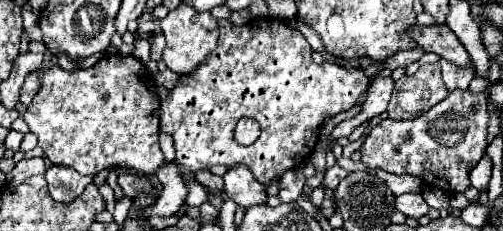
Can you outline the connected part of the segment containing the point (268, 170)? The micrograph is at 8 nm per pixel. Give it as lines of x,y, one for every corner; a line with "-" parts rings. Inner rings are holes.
251,19
247,25
219,21
219,31
221,35
215,51
207,55
191,75
181,75
169,97
161,101
161,131
167,131
167,135
173,137
175,161
185,169
195,173
213,165
225,165
231,169
243,163
259,183
269,185
285,171
303,165
311,157
319,139
319,125
325,119
351,109
359,95
367,91
369,79
363,69
345,69
335,63
313,63
311,47
305,37
281,19
-
241,117
251,117
261,125
259,139
249,147
235,143
233,137
233,129

